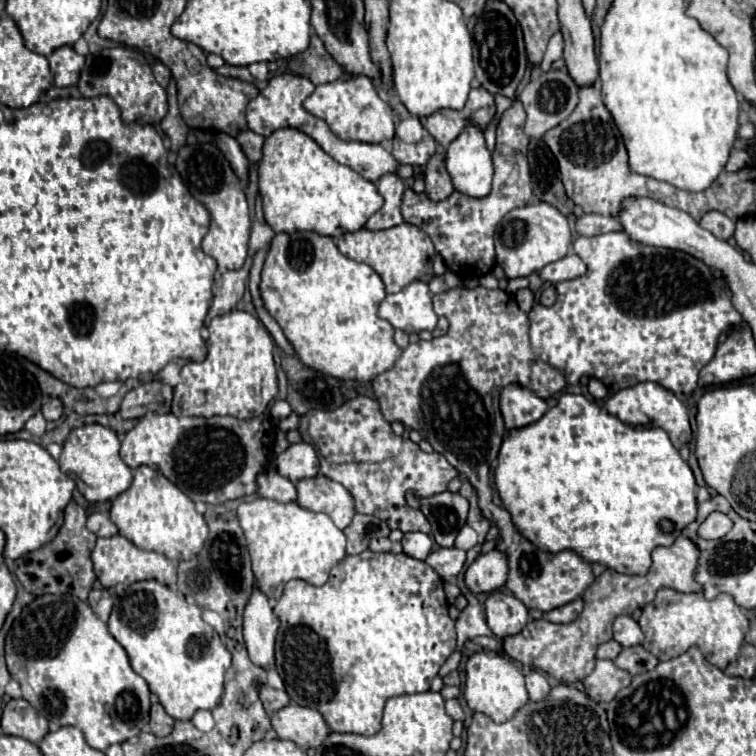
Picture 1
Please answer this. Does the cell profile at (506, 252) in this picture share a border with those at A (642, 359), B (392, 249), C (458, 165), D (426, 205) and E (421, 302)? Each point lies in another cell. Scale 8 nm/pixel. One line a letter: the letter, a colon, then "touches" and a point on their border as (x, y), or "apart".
A: touches (570, 243)
B: apart
C: apart
D: touches (499, 222)
E: apart

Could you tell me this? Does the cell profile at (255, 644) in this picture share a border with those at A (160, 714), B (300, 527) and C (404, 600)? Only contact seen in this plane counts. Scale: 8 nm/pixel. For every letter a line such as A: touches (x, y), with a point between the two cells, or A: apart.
A: apart
B: touches (264, 594)
C: touches (276, 633)

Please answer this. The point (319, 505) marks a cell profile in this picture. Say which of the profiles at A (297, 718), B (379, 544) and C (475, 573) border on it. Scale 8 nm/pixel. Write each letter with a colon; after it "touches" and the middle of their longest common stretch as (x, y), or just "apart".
A: apart
B: apart
C: apart

